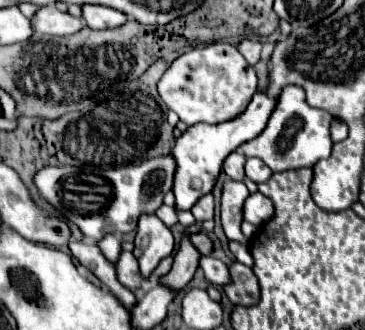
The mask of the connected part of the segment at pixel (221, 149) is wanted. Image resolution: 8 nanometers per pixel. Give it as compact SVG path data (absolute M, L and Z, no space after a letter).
M256 92L252 102L248 104L246 112L240 114L240 118L222 122L222 124L196 124L192 128L188 128L178 140L176 146L172 150L178 170L176 170L176 178L174 178L174 194L176 194L176 208L178 210L188 210L196 204L198 198L202 198L204 194L212 192L216 178L222 170L222 162L224 158L234 152L240 144L256 138L256 134L260 134L276 106L276 96L270 96L268 92Z

